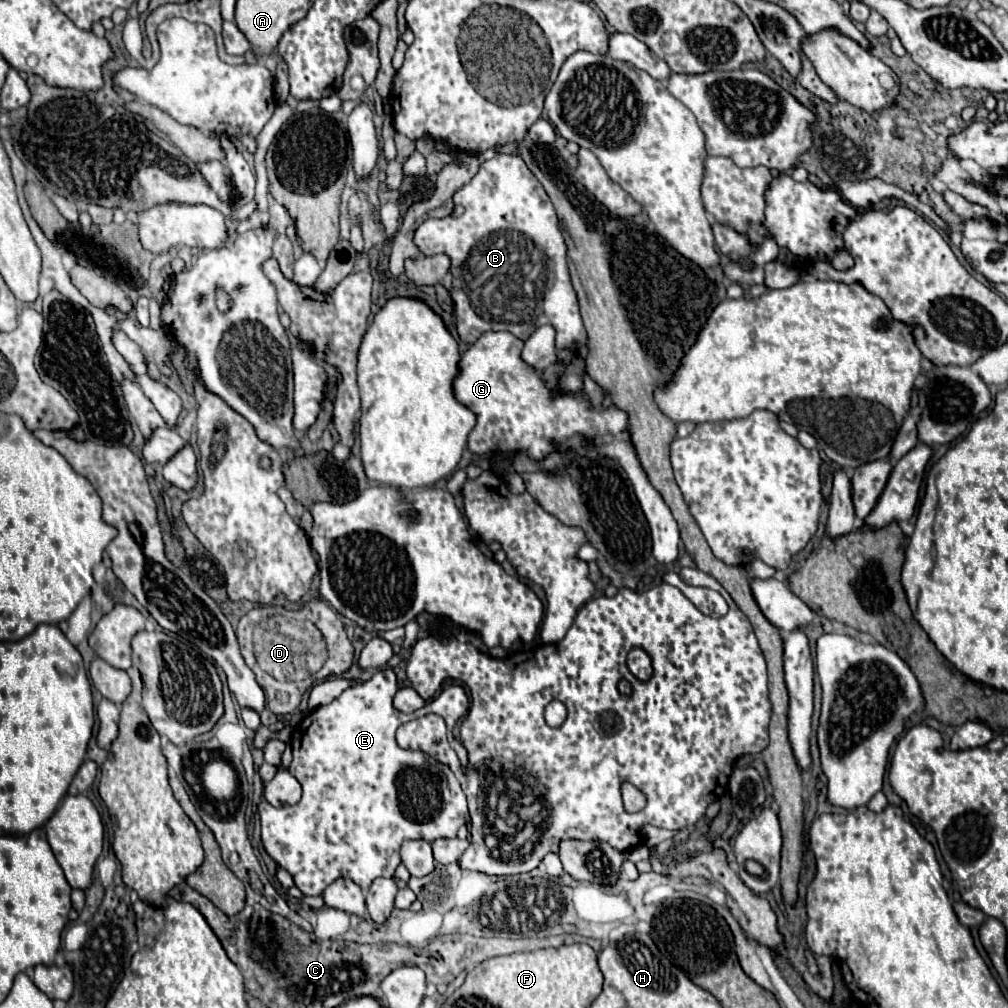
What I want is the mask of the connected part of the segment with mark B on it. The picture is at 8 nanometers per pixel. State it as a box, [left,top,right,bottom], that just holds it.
[413,153,587,353]

